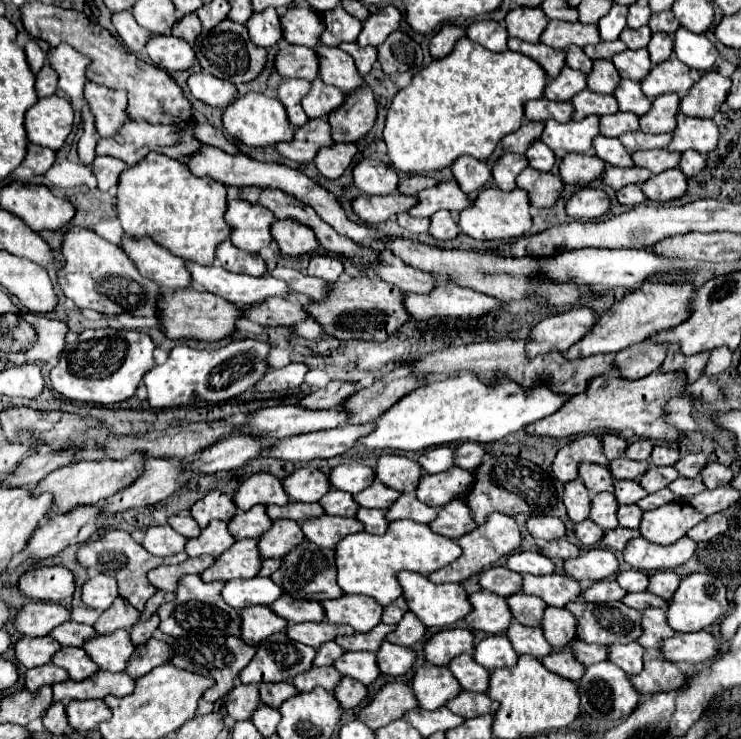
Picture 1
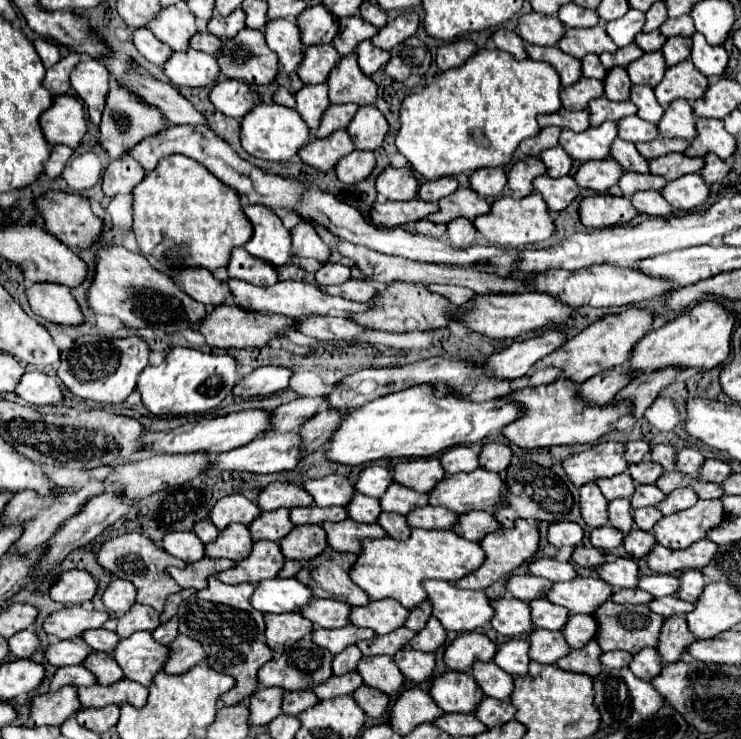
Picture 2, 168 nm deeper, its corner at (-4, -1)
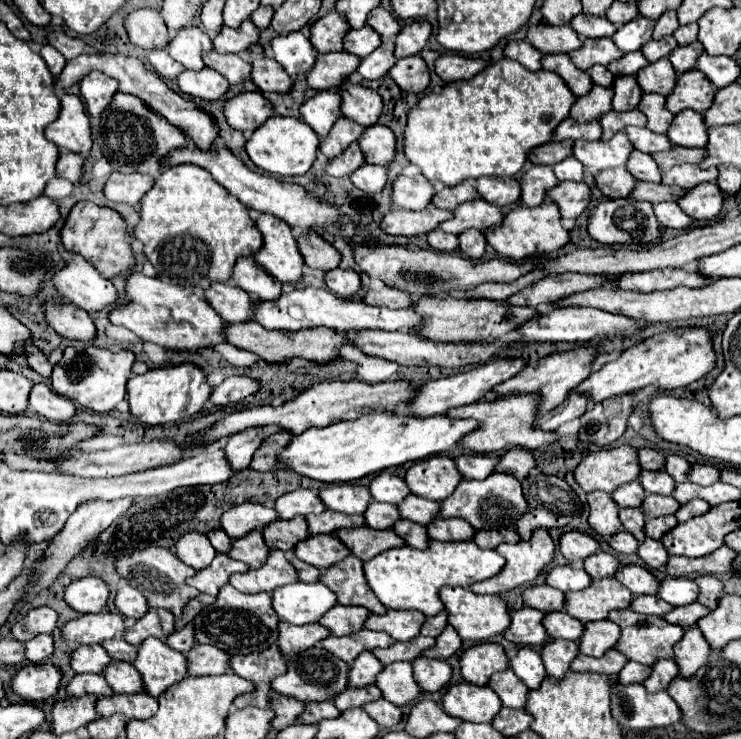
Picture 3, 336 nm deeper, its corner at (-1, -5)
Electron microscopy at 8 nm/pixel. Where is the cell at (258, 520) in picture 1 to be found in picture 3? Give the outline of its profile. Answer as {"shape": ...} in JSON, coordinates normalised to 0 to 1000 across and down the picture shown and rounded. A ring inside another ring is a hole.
{"shape":[[[397,698],[394,704],[370,704],[354,717],[362,742],[394,744],[399,733],[416,728],[416,712],[410,698]]]}

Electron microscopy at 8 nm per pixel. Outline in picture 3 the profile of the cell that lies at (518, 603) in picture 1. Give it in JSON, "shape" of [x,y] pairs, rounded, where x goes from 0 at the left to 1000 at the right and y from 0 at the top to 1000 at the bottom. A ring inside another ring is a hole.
{"shape":[[[761,825],[756,828],[742,828],[742,831],[734,831],[734,839],[731,839],[737,855],[742,863],[761,863],[761,866],[780,866],[788,847],[783,839],[767,834]]]}

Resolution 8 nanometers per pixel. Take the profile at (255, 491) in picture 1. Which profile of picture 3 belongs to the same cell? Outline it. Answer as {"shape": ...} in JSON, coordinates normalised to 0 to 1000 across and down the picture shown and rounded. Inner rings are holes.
{"shape":[[[397,663],[389,666],[383,671],[378,671],[370,682],[370,690],[375,693],[375,701],[381,704],[391,704],[399,696],[432,696],[440,690],[440,685],[435,682],[435,677],[429,674],[426,666],[421,663]]]}

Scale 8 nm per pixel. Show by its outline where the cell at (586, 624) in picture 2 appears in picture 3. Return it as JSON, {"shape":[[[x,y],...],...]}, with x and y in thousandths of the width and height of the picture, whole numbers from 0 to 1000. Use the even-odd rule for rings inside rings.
{"shape":[[[807,839],[799,844],[788,844],[788,861],[780,866],[780,880],[794,888],[812,888],[823,880],[837,861],[837,850],[823,839]]]}

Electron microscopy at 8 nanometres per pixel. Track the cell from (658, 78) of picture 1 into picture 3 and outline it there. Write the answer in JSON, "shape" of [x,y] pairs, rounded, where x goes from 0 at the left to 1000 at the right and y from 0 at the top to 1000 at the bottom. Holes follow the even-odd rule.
{"shape":[[[939,92],[915,100],[912,119],[907,122],[907,130],[899,130],[899,146],[907,154],[915,154],[918,149],[939,149],[950,154],[964,135],[964,119],[958,108],[942,97]]]}

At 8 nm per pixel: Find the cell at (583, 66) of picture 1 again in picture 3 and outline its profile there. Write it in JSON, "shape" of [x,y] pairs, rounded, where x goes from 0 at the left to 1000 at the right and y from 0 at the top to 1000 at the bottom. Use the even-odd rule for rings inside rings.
{"shape":[[[799,89],[796,95],[794,95],[794,100],[796,100],[796,106],[799,106],[799,111],[802,114],[810,114],[810,116],[826,116],[826,108],[829,108],[829,103],[826,103],[826,97],[821,97],[815,89]]]}

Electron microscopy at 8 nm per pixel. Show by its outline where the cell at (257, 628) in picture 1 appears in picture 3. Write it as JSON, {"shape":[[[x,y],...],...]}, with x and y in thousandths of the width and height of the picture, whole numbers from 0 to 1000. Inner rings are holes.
{"shape":[[[389,842],[375,844],[375,877],[383,888],[397,888],[426,869],[437,866],[445,855],[432,844],[413,844],[413,847],[397,847]]]}

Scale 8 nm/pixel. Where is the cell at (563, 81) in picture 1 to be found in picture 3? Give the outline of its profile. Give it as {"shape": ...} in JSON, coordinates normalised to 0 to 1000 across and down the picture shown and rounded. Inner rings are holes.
{"shape":[[[799,116],[799,122],[791,130],[777,133],[777,138],[772,141],[772,152],[769,157],[777,165],[796,165],[796,162],[807,162],[815,152],[821,152],[826,146],[826,122],[815,119],[815,116]]]}

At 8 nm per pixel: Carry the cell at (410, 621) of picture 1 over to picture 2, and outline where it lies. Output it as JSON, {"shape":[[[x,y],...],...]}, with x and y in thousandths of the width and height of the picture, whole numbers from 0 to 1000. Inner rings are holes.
{"shape":[[[582,836],[576,842],[576,847],[560,861],[560,866],[555,866],[555,877],[557,880],[568,880],[568,882],[587,882],[592,874],[598,874],[603,866],[603,855],[595,847],[592,839]]]}

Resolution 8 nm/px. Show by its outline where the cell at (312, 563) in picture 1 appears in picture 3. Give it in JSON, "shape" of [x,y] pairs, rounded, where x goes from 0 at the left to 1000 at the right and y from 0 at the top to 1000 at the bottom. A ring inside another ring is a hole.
{"shape":[[[467,752],[456,763],[440,769],[432,777],[432,788],[440,790],[448,801],[453,801],[459,817],[475,817],[475,820],[491,820],[502,831],[518,831],[521,823],[513,817],[513,812],[502,804],[502,798],[494,790],[489,760],[480,752]]]}

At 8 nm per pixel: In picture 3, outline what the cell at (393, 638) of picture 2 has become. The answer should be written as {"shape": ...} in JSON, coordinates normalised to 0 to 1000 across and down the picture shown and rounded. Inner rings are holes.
{"shape":[[[561,861],[551,869],[529,869],[524,877],[505,877],[502,885],[516,896],[516,899],[529,899],[534,893],[559,893],[567,888],[567,882],[572,877],[586,874],[586,863],[575,863],[575,861]]]}

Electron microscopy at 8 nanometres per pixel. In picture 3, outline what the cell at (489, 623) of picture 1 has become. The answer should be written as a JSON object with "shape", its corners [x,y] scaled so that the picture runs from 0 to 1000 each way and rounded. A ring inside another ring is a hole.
{"shape":[[[702,823],[688,828],[688,847],[677,855],[677,861],[694,871],[704,874],[729,874],[737,869],[737,853],[731,847],[734,828],[721,823]]]}

